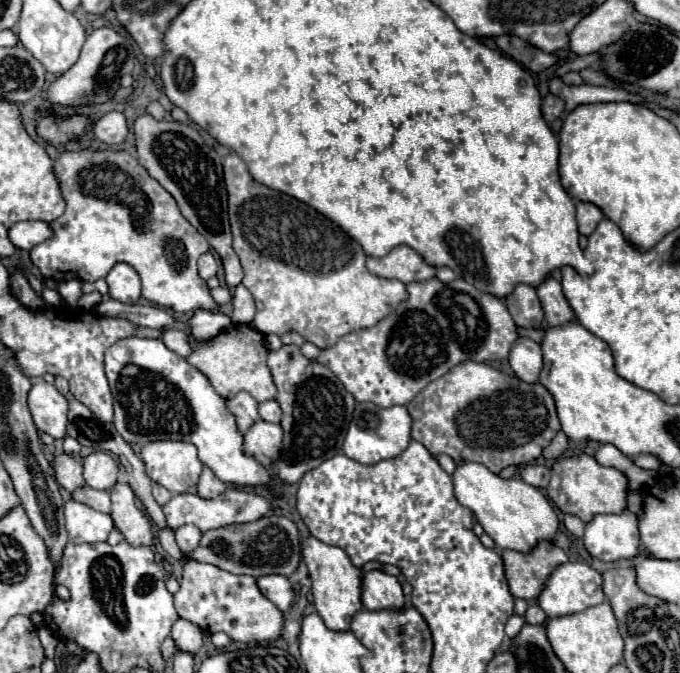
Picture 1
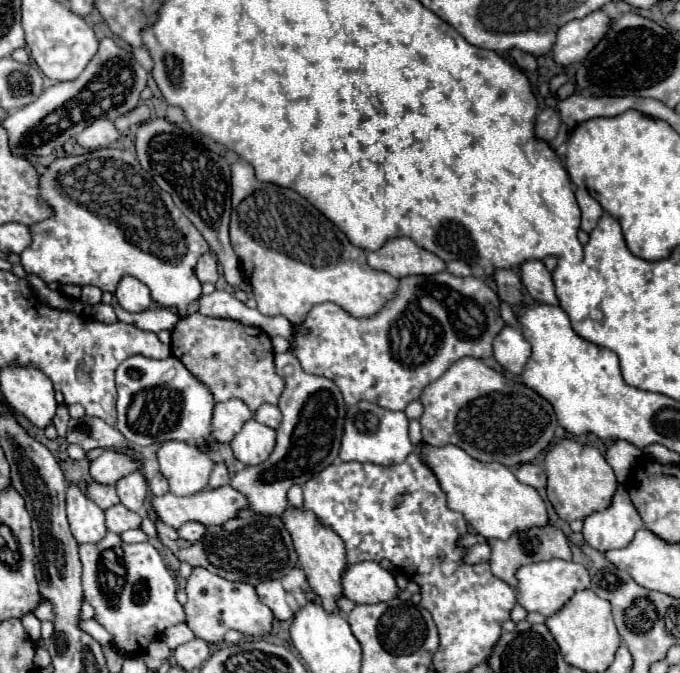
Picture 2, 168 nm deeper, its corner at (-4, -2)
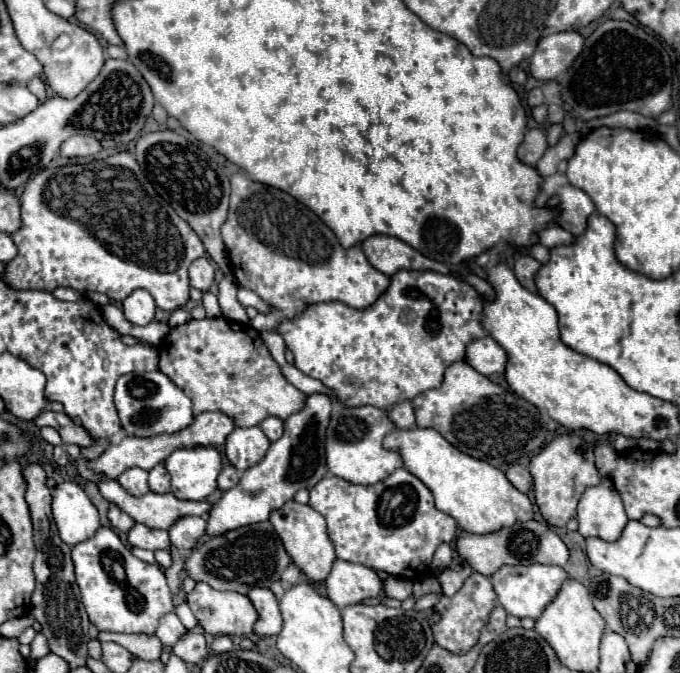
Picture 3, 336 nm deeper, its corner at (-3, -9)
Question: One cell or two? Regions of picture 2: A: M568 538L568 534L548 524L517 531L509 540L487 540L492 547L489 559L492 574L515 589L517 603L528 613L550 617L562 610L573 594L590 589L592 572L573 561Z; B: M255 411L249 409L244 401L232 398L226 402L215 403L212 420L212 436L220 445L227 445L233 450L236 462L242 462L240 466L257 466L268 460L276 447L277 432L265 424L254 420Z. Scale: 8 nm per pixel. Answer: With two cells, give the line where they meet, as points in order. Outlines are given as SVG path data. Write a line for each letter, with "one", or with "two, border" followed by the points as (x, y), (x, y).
A: two, border (572, 561), (564, 558), (552, 558), (522, 565), (515, 572), (515, 588)
B: two, border (253, 419), (249, 419), (226, 444)

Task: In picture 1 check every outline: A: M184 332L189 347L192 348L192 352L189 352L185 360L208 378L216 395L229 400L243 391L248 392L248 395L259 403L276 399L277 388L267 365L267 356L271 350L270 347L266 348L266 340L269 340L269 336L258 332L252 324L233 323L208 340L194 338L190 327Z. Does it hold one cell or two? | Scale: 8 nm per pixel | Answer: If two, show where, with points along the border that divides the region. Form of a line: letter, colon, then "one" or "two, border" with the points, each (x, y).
A: one

